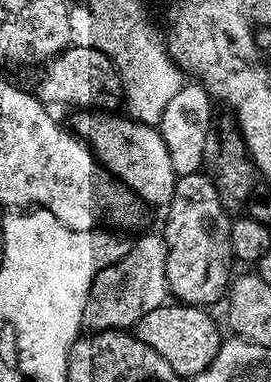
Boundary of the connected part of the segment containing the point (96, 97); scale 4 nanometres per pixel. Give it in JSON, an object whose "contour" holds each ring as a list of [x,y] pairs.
{"contour":[[[72,45],[56,55],[38,72],[33,94],[45,105],[64,103],[74,109],[115,109],[121,103],[119,72],[105,53],[92,47]]]}

